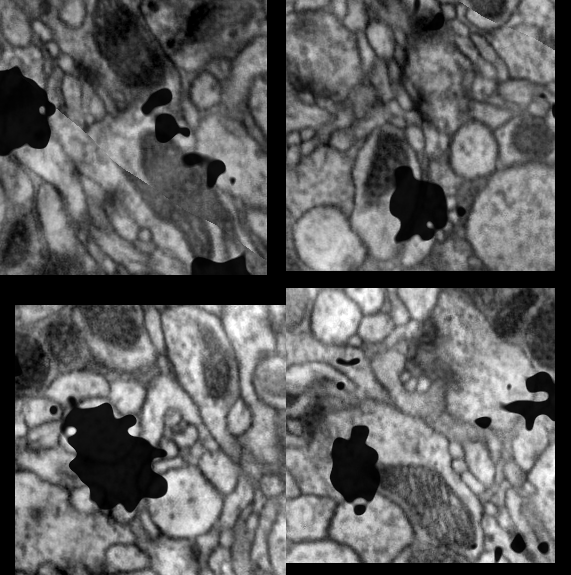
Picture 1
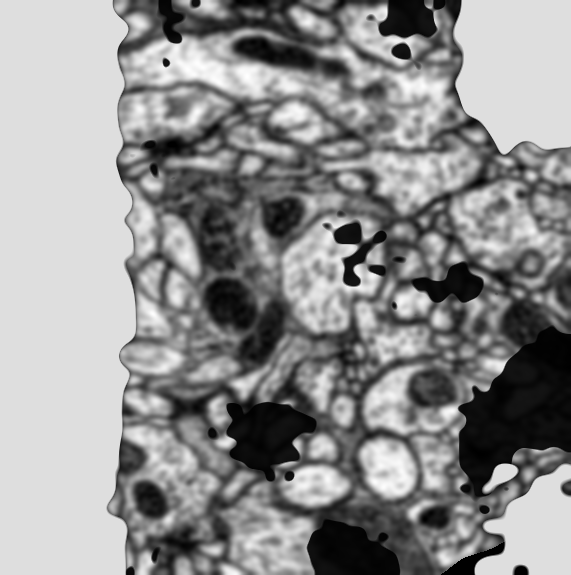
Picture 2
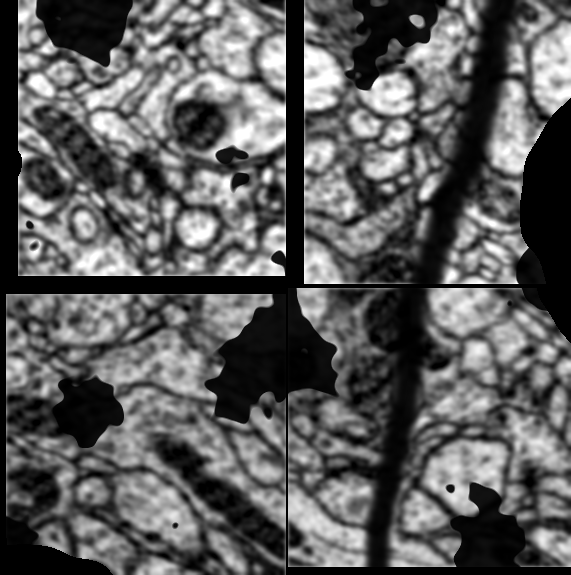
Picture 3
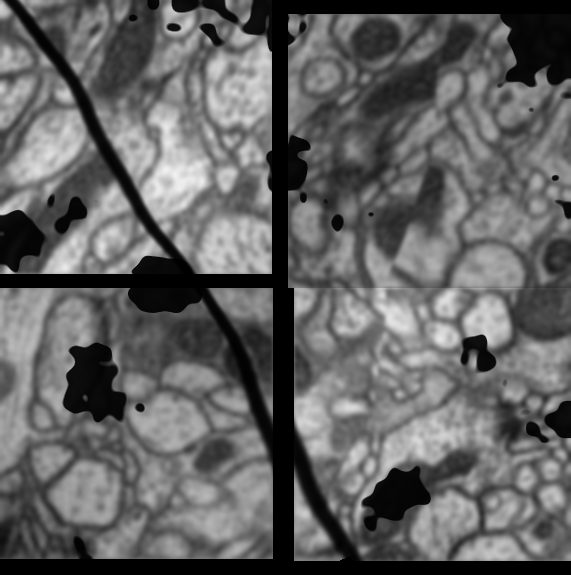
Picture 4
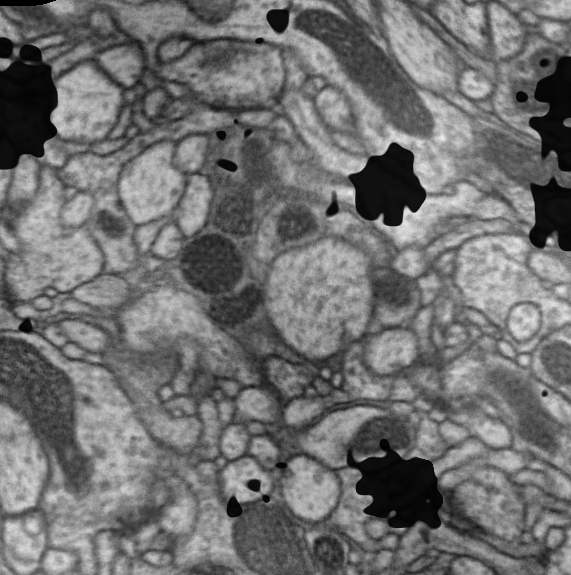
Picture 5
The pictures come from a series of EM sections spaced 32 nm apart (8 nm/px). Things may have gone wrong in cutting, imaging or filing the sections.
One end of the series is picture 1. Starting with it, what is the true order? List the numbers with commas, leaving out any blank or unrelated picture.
1, 5, 4, 3, 2

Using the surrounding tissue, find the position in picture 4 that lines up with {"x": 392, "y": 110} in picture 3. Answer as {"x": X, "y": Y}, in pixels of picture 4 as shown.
{"x": 468, "y": 327}

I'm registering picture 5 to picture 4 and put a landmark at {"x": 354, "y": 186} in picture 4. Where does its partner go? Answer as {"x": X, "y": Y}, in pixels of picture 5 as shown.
{"x": 428, "y": 388}

